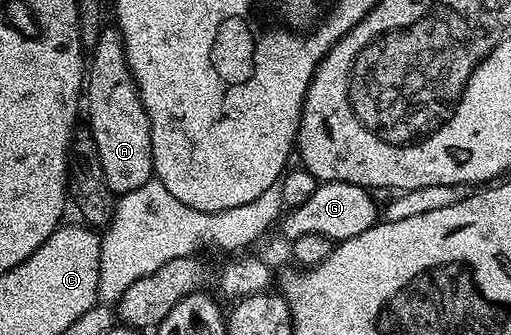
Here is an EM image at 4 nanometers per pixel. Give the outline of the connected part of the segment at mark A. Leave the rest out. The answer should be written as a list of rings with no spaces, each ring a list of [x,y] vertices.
[[[110,29],[103,30],[102,34],[98,37],[97,43],[93,44],[92,51],[94,51],[94,59],[92,55],[92,62],[88,67],[88,84],[84,89],[85,96],[90,97],[90,122],[88,122],[88,128],[90,135],[95,139],[96,149],[99,151],[100,163],[103,165],[107,185],[110,187],[111,192],[125,193],[135,190],[137,187],[144,186],[154,175],[154,142],[152,141],[152,133],[150,132],[150,117],[138,92],[138,82],[134,79],[134,74],[130,72],[130,65],[126,60],[126,45],[122,41],[121,34],[114,29],[111,29],[111,31]]]

